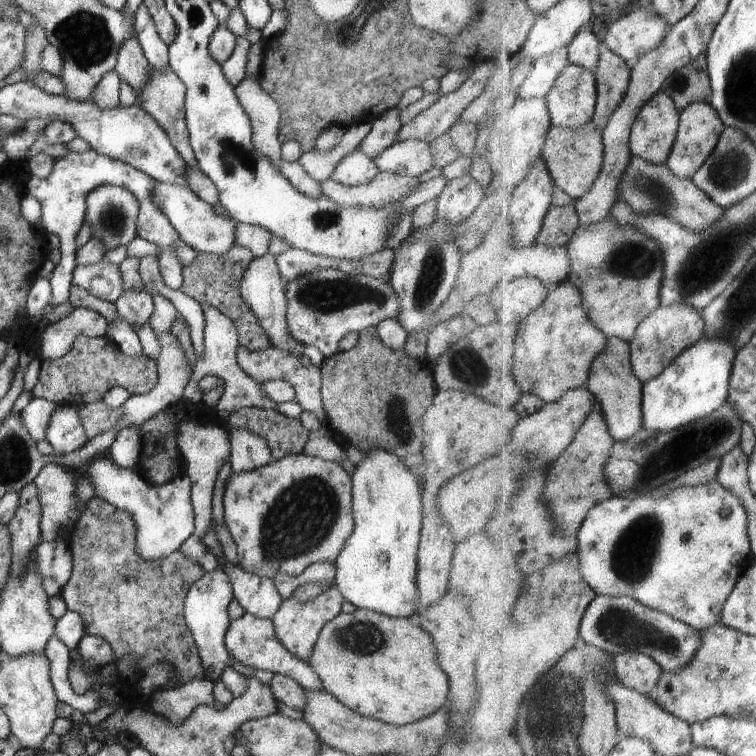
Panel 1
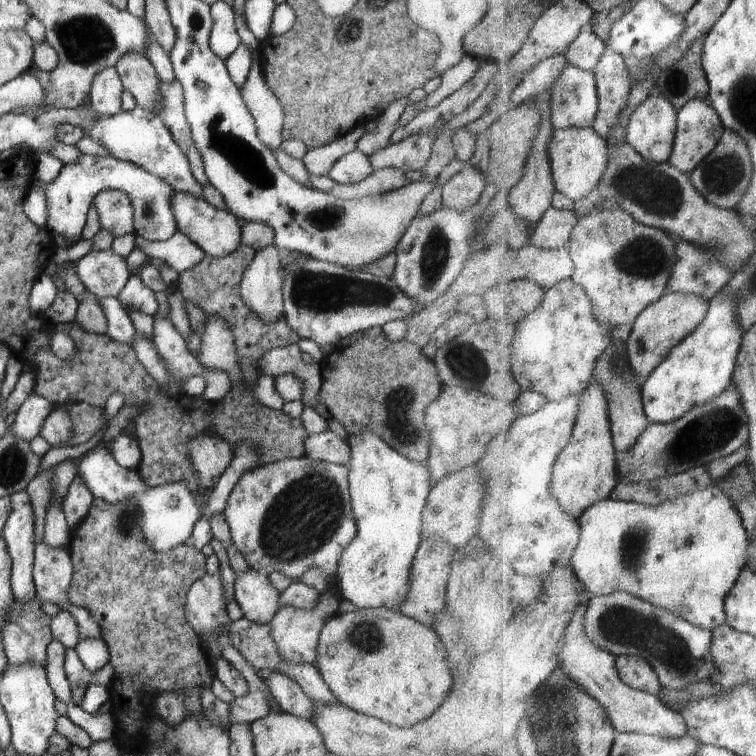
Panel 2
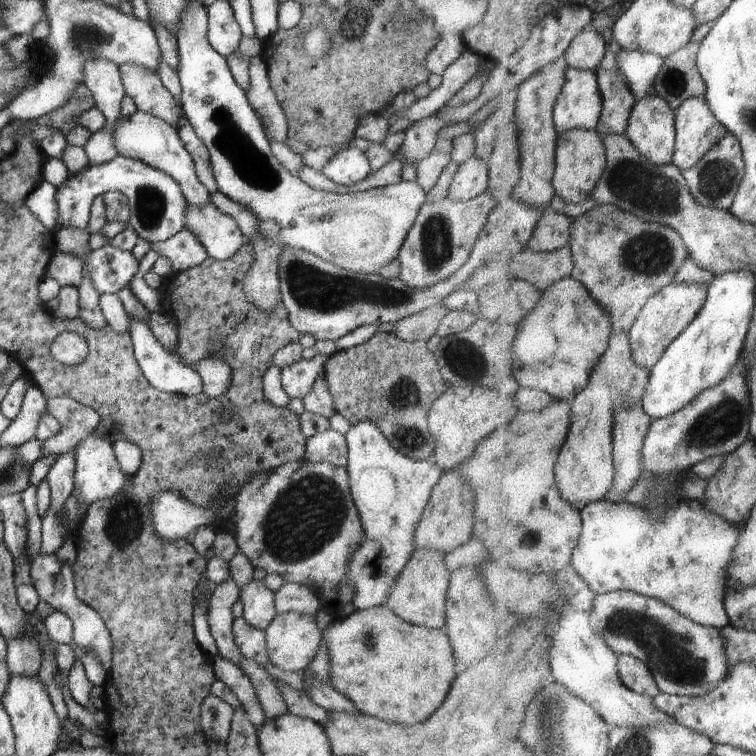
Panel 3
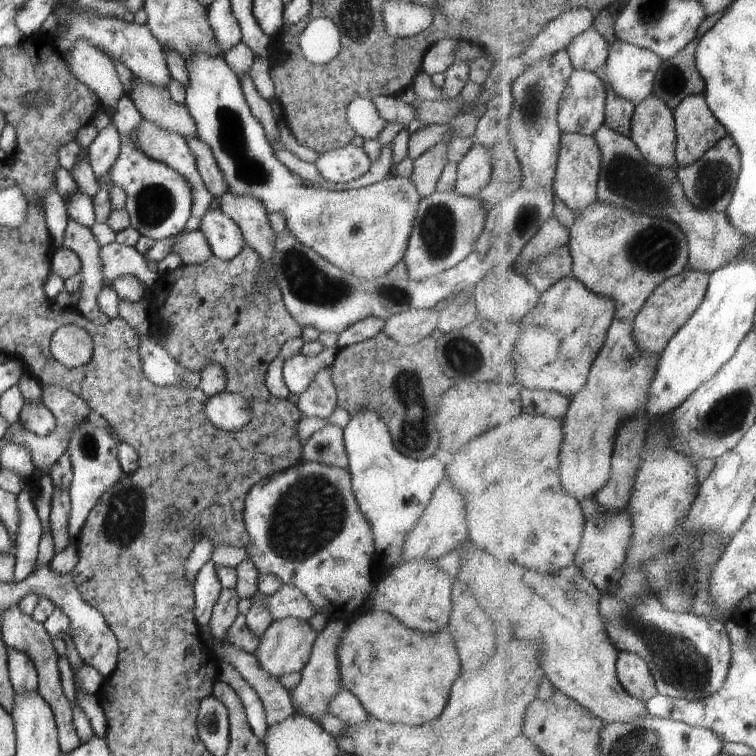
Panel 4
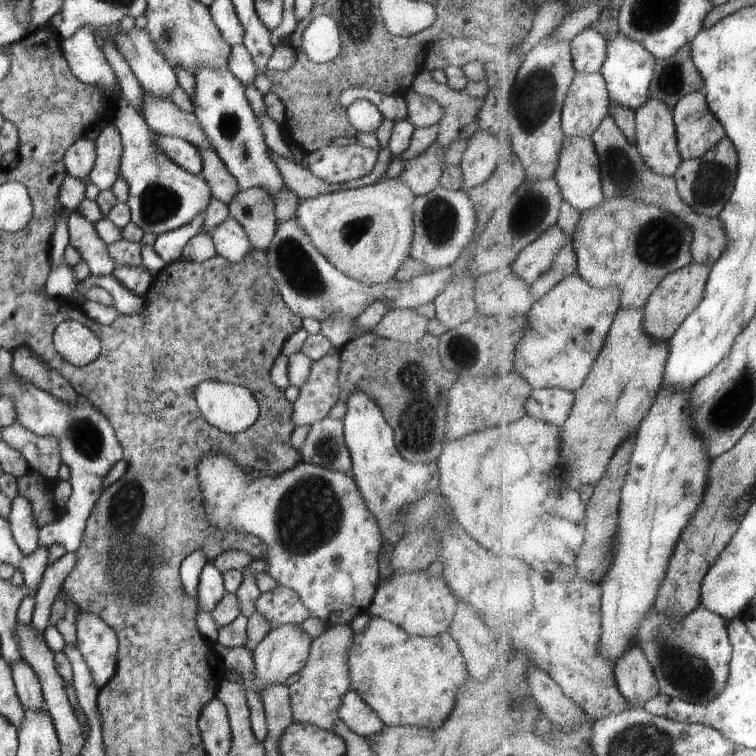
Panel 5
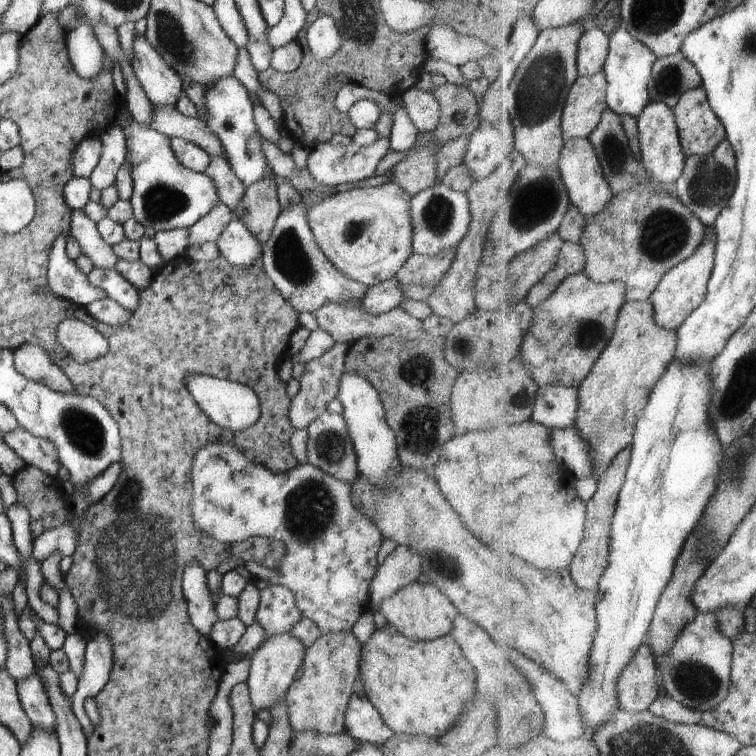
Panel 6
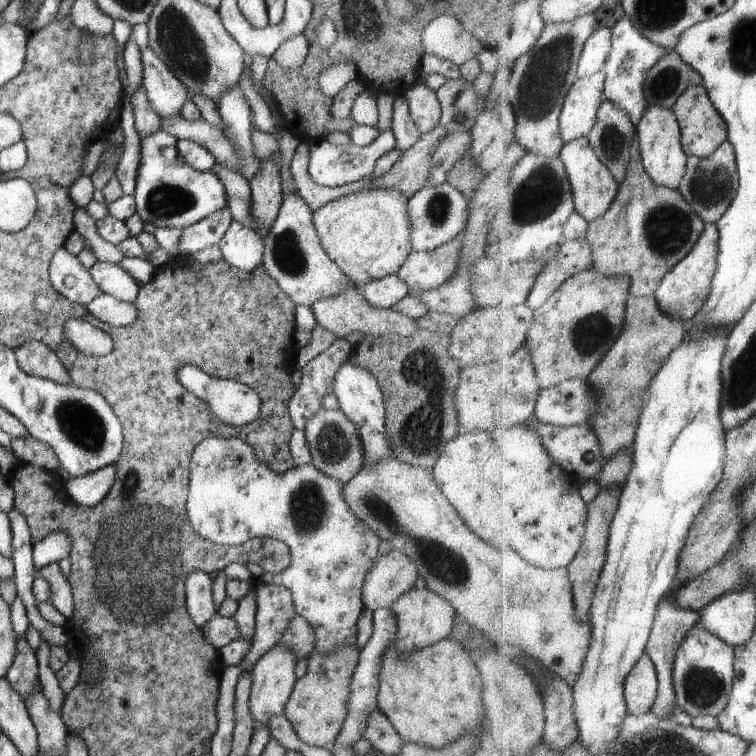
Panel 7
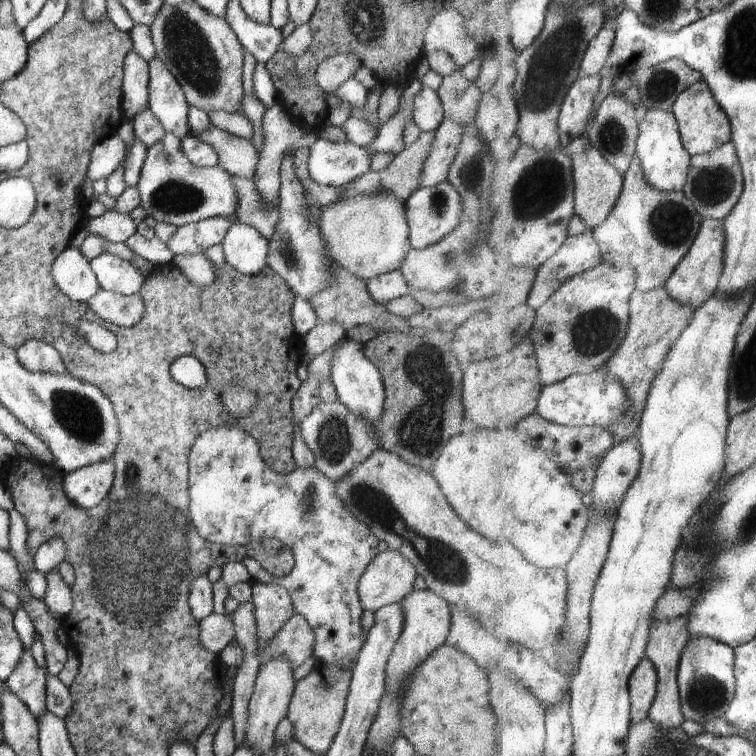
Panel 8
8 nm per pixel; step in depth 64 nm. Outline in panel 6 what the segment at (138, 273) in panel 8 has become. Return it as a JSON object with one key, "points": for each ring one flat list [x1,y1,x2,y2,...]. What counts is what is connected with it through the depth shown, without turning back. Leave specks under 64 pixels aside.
{"points":[[93,268,88,275,92,286,102,289,118,306,133,313,140,302,139,290,136,290,120,272,114,268]]}

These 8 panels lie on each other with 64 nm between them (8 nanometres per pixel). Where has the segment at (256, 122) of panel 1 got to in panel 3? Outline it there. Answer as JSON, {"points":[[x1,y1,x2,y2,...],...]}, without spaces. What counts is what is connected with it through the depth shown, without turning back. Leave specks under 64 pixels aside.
{"points":[[259,56,250,59,249,81,248,92,245,92,246,98,264,128,264,136,268,132,272,140,285,143,288,140,287,120,273,91,273,86,270,86,266,62]]}

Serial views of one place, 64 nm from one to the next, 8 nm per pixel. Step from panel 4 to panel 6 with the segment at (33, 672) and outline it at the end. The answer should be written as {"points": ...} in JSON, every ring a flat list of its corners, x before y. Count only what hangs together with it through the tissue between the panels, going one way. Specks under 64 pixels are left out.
{"points":[[35,673,26,680,15,682,18,696,24,712,28,715,34,728,40,728,48,734,56,733,56,716,50,708,48,695,44,690,40,677]]}

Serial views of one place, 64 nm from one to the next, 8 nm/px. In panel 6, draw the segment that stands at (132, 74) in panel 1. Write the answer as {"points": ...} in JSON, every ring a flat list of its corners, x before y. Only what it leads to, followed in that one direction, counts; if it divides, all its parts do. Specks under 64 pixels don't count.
{"points":[[152,106,152,122,150,128,167,136,168,138,180,138,203,148,210,156,224,156,224,148,216,138,214,132,208,130,204,120,200,118,188,118,182,112,178,112,172,106]]}

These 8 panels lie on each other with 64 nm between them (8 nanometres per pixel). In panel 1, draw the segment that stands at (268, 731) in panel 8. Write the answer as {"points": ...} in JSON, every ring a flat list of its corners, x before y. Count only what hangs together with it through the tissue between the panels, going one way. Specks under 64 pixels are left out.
{"points":[[334,584,312,601,300,602,293,597,284,599,279,610,271,619,276,639,288,653,292,653,295,658,307,662,312,655,324,624,342,612,343,600,340,590]]}

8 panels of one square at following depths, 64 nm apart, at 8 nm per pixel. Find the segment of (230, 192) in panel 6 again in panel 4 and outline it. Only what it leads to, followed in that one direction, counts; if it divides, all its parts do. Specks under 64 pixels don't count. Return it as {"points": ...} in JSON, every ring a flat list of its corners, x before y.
{"points":[[186,138,186,144,192,150,192,156,196,158,196,168,205,188,213,197,228,197,228,186,224,184,224,174,220,172,208,145,199,138]]}

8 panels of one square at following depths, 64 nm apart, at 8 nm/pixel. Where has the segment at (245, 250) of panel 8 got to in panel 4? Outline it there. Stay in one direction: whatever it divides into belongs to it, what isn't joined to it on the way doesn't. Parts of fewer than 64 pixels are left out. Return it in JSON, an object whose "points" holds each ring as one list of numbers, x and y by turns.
{"points":[[212,206,206,210,198,230,206,236,213,256,220,260,238,256,246,245,238,225,222,211,212,210]]}

